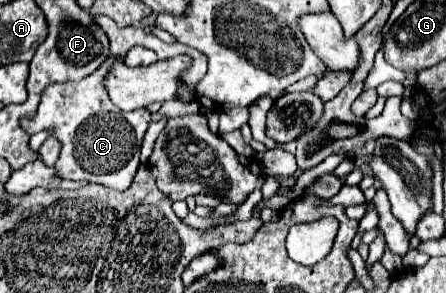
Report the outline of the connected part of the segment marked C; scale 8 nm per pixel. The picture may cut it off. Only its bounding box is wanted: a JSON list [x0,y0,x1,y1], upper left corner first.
[20,58,150,190]

